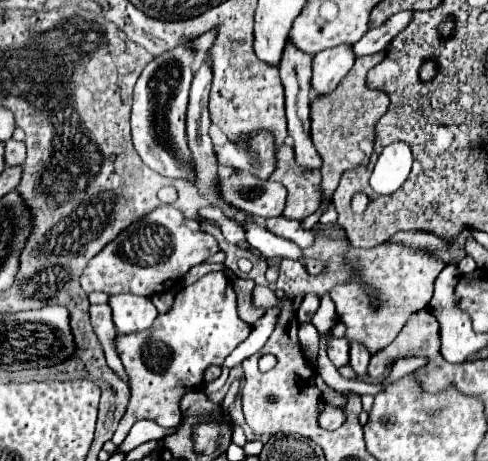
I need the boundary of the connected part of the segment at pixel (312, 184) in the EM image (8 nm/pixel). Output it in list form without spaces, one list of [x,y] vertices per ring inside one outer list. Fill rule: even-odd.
[[[282,146],[277,152],[276,169],[271,179],[284,184],[288,190],[288,202],[284,218],[304,220],[320,206],[320,172],[306,172],[294,160],[294,150]]]

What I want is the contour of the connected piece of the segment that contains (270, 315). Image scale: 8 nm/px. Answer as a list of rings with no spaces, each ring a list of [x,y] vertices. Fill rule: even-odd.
[[[274,310],[266,312],[258,322],[254,322],[250,336],[224,360],[224,368],[234,368],[236,364],[242,364],[242,360],[250,358],[252,354],[256,354],[268,340],[268,336],[274,330]]]

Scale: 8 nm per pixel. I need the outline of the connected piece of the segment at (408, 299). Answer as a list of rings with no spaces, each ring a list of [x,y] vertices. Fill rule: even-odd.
[[[384,242],[374,248],[350,248],[344,254],[344,262],[354,270],[354,276],[348,282],[336,284],[330,296],[336,313],[346,325],[345,339],[364,344],[370,352],[388,346],[402,330],[408,316],[430,304],[434,280],[446,266],[432,250],[412,248],[404,242]],[[372,290],[376,292],[378,308],[374,308],[374,302],[370,300]]]

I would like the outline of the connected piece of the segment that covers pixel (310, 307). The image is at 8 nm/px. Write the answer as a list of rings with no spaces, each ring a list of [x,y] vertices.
[[[306,294],[300,308],[298,308],[298,320],[300,322],[310,322],[312,316],[316,314],[318,306],[320,306],[320,298],[316,294]]]

